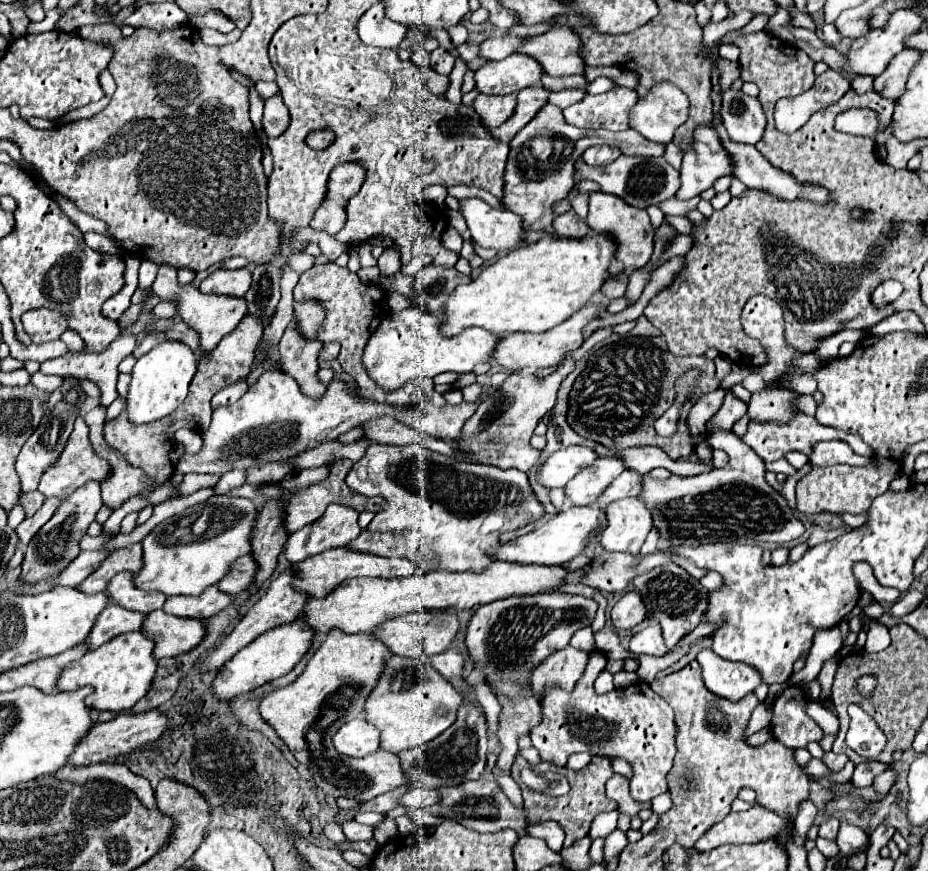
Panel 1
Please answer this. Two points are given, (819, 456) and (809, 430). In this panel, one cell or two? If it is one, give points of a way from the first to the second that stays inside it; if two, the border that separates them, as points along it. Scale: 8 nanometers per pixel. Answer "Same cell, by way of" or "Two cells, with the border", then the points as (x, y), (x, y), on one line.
Two cells, with the border (808, 457), (811, 455), (813, 444), (830, 442), (837, 439), (847, 442), (858, 456), (872, 458)

